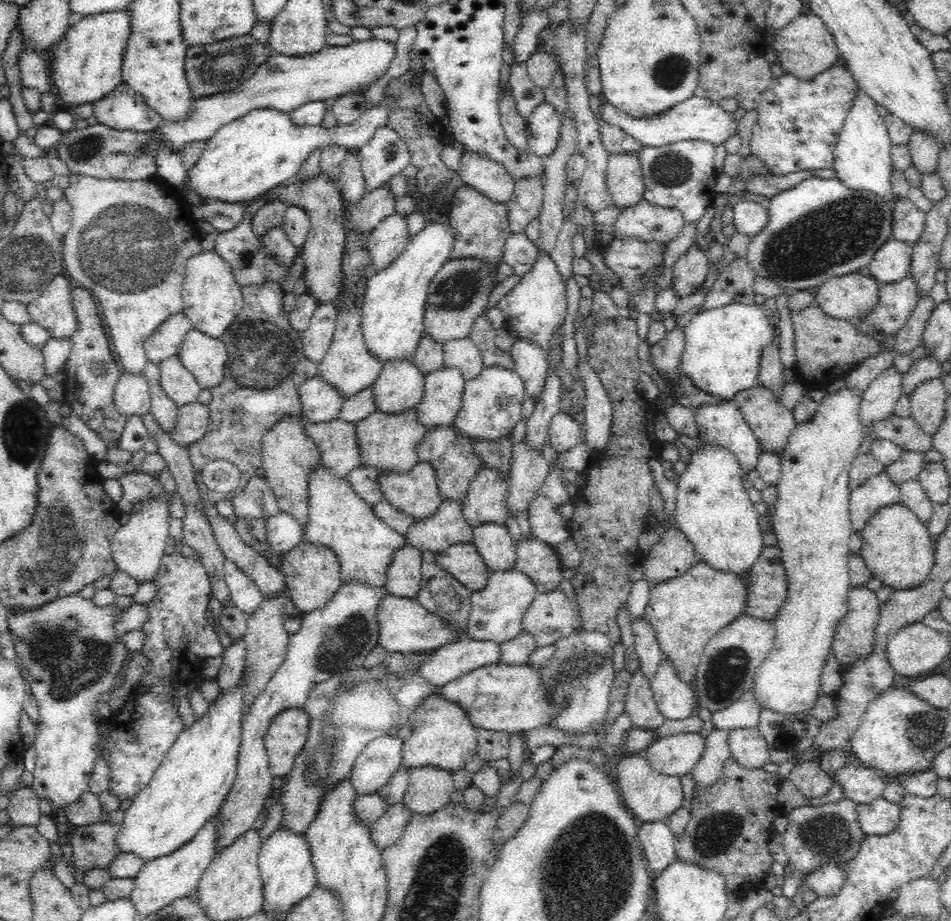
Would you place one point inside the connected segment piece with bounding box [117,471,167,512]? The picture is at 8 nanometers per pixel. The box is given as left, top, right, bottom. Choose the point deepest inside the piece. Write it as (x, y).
(136, 486)

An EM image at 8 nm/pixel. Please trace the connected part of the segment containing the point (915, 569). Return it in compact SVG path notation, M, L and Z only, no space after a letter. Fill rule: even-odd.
M901 502L879 508L863 528L859 553L874 577L892 589L911 589L926 580L934 566L935 545L927 523Z

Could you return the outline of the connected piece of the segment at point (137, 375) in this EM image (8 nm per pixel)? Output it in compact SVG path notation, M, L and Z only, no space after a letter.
M122 372L113 401L124 417L151 412L151 386L143 372Z

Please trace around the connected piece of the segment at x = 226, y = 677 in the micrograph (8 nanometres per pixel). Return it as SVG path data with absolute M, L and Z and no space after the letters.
M232 638L231 644L225 647L223 663L215 678L220 684L221 692L227 694L236 687L245 672L246 642L242 638Z

